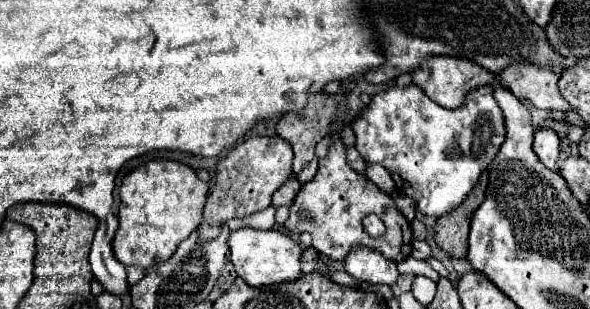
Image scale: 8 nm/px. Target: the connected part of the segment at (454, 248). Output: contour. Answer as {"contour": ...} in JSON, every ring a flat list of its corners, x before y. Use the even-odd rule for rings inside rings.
{"contour":[[484,172,478,184,472,188,470,196,466,196,466,200,458,208,454,208,454,212,440,216,434,224,434,240,450,258,466,258,470,220,474,210,484,200,486,184,488,184,488,174]]}

